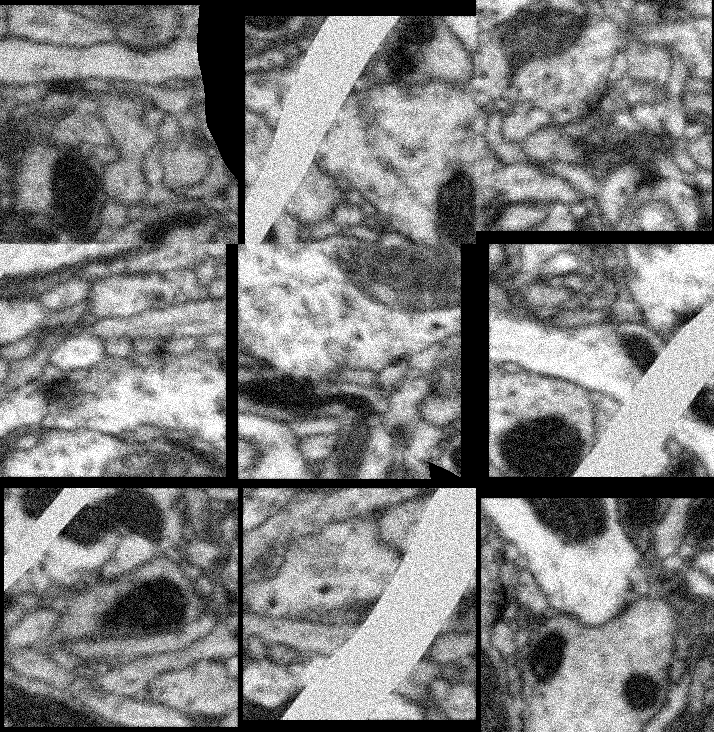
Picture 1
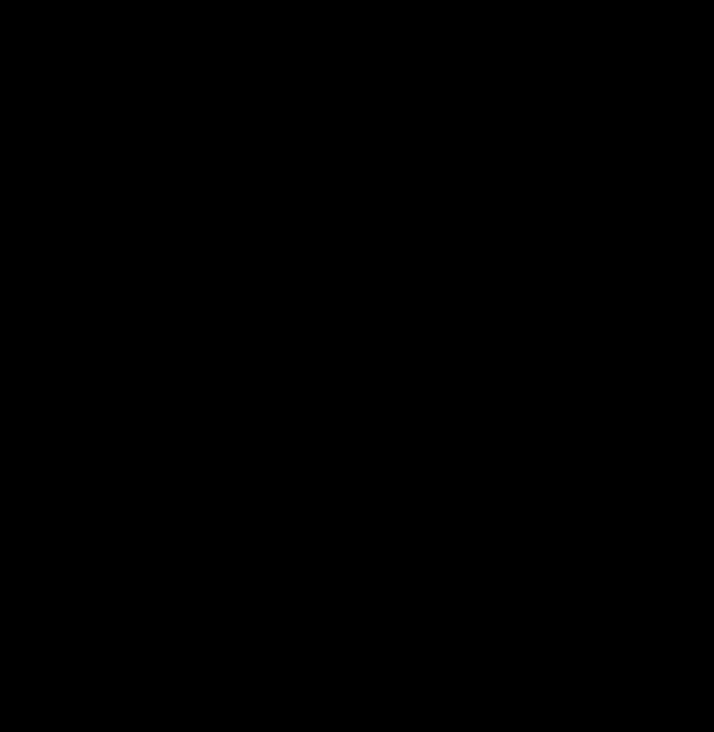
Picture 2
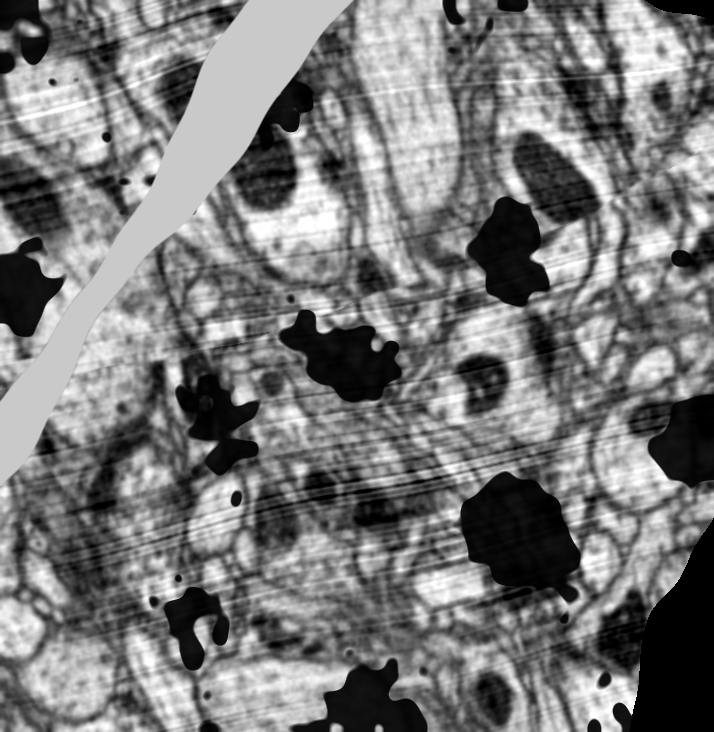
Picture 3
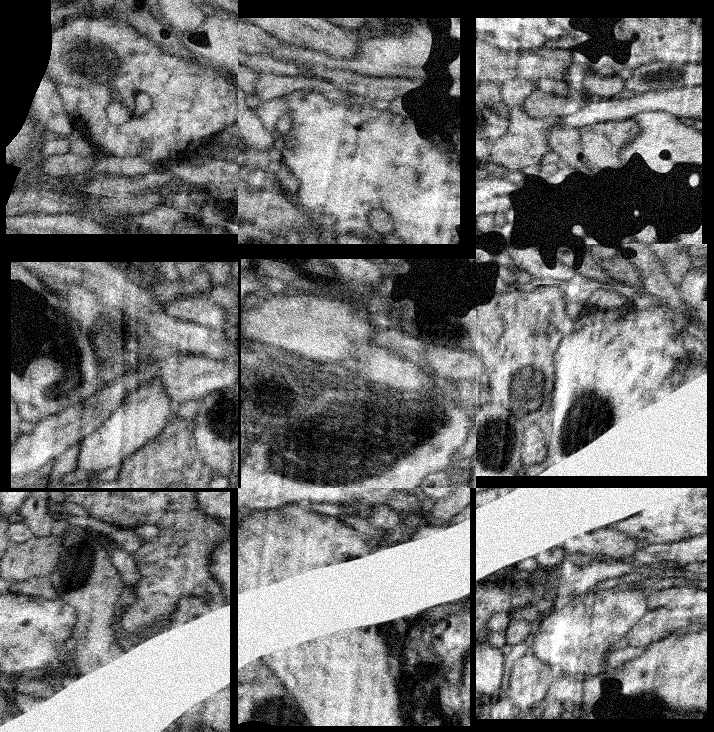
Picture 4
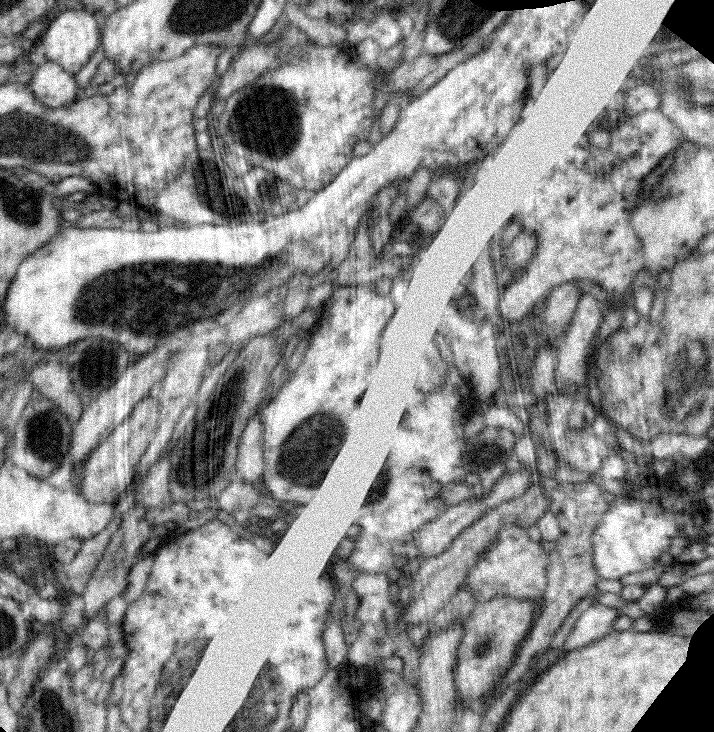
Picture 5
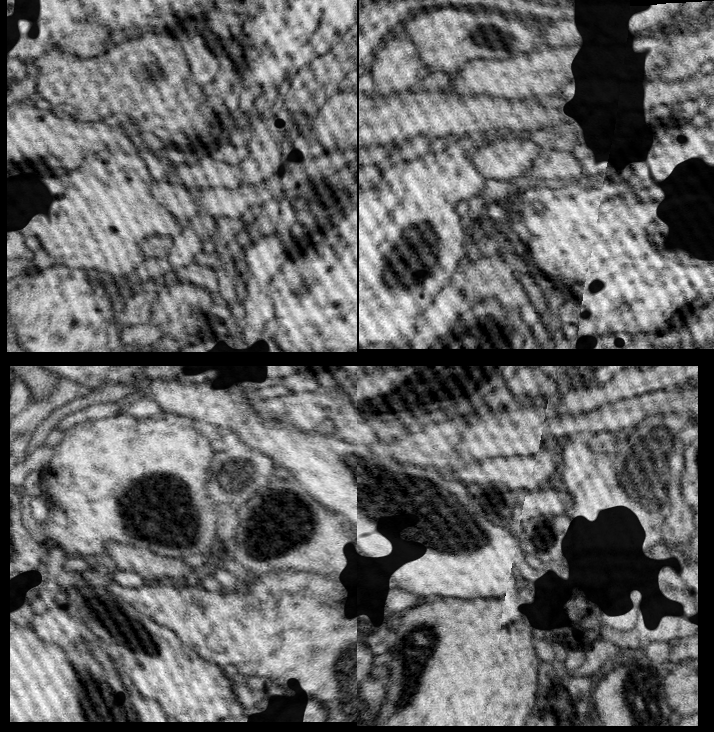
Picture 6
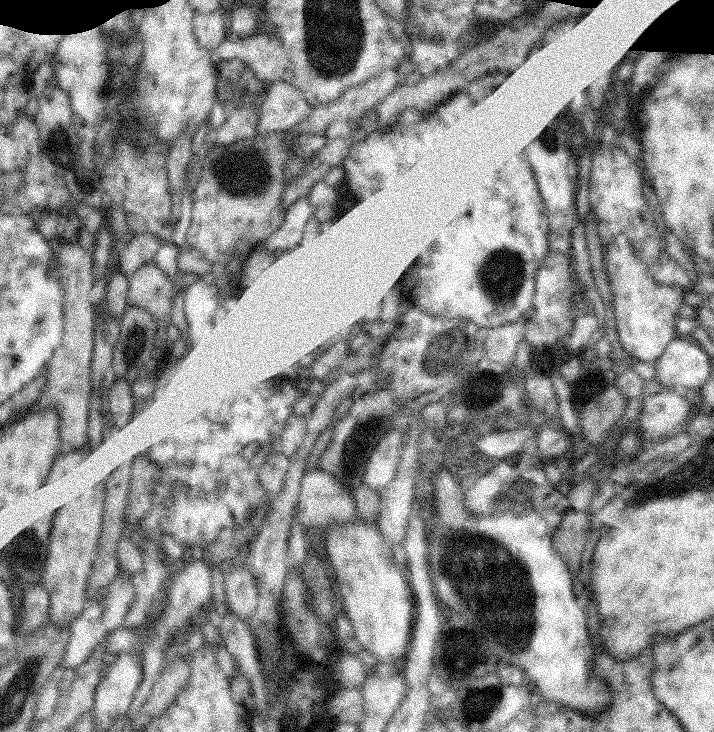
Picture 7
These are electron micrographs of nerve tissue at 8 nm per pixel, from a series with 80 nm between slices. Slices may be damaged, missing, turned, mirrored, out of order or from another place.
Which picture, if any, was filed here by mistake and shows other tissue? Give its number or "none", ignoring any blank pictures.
3

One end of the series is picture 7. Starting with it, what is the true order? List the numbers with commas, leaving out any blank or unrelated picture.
7, 4, 6, 5, 1

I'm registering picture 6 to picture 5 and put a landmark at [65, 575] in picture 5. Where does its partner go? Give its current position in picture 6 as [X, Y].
[637, 424]

